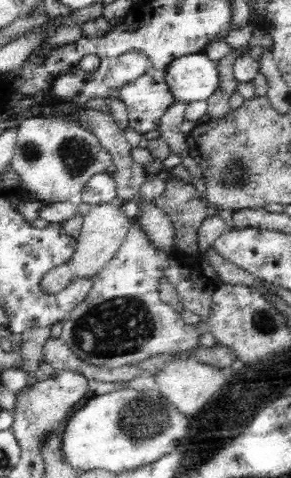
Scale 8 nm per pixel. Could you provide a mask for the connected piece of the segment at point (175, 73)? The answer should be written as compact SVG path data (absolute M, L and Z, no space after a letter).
M204 52L173 58L164 75L173 97L188 104L207 101L217 91L221 79L217 62L211 61Z

